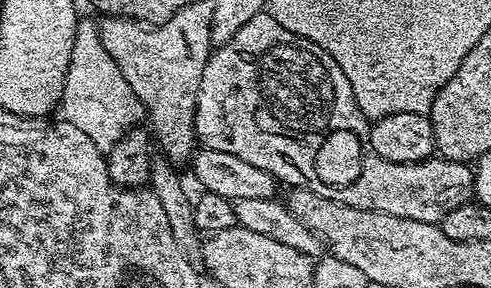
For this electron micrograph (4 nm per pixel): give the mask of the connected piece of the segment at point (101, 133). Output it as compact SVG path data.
M77 18L74 33L74 49L70 53L70 65L64 82L62 100L63 118L69 123L78 125L94 145L102 149L112 147L124 132L137 122L138 104L131 85L122 77L118 65L100 40L100 28L97 20Z

